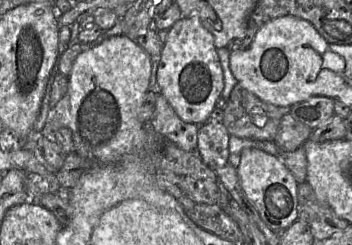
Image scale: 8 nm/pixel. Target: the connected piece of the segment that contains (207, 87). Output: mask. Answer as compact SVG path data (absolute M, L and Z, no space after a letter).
M199 16L182 17L168 30L158 63L157 83L161 93L182 121L198 126L208 122L211 112L221 98L224 80L214 37L202 25Z

